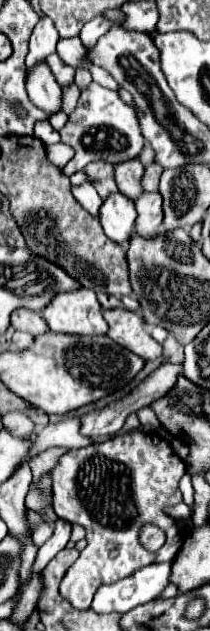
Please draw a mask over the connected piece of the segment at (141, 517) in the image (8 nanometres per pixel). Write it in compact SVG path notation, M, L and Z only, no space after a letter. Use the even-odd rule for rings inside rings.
M133 433L109 439L99 445L89 445L83 449L69 449L59 463L53 467L53 509L59 519L77 523L85 527L87 531L87 547L81 551L81 557L67 569L63 581L61 581L61 595L75 607L75 609L89 609L95 591L101 585L115 583L133 571L137 571L143 565L155 563L155 561L169 561L177 555L179 547L183 545L181 529L177 525L177 519L167 515L165 509L175 507L183 501L183 495L179 491L179 479L185 473L185 463L177 453L173 453L171 445L161 439L157 433ZM143 525L157 525L165 531L167 541L163 549L157 553L147 551L139 543L139 533Z

